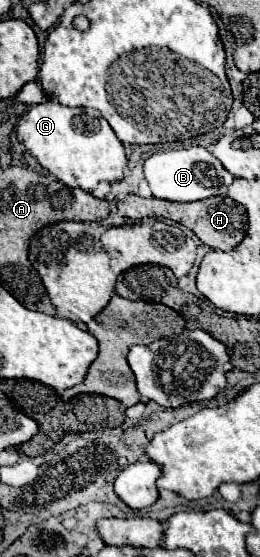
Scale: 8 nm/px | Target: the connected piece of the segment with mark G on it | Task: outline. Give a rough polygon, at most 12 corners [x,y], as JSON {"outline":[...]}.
{"outline":[[30,107],[18,141],[66,187],[120,181],[126,153],[96,109]]}

